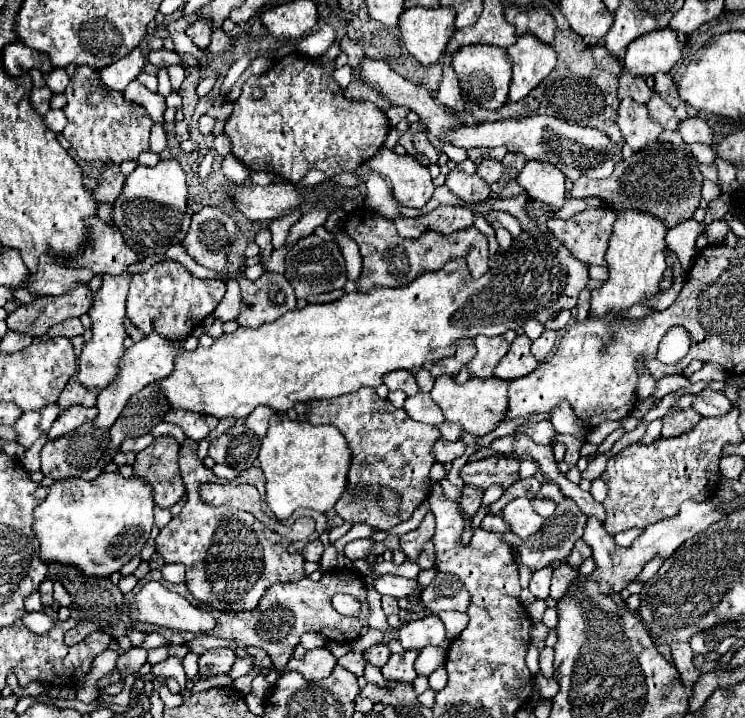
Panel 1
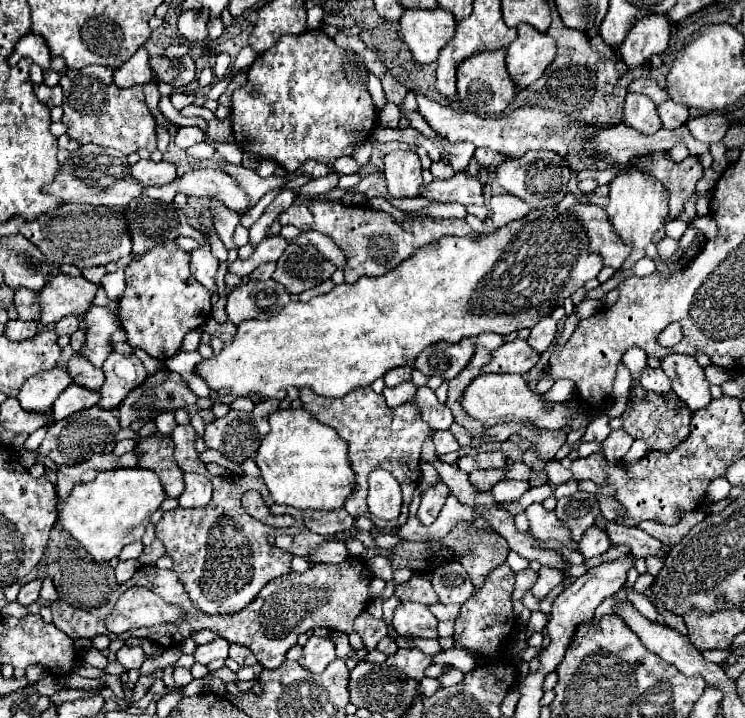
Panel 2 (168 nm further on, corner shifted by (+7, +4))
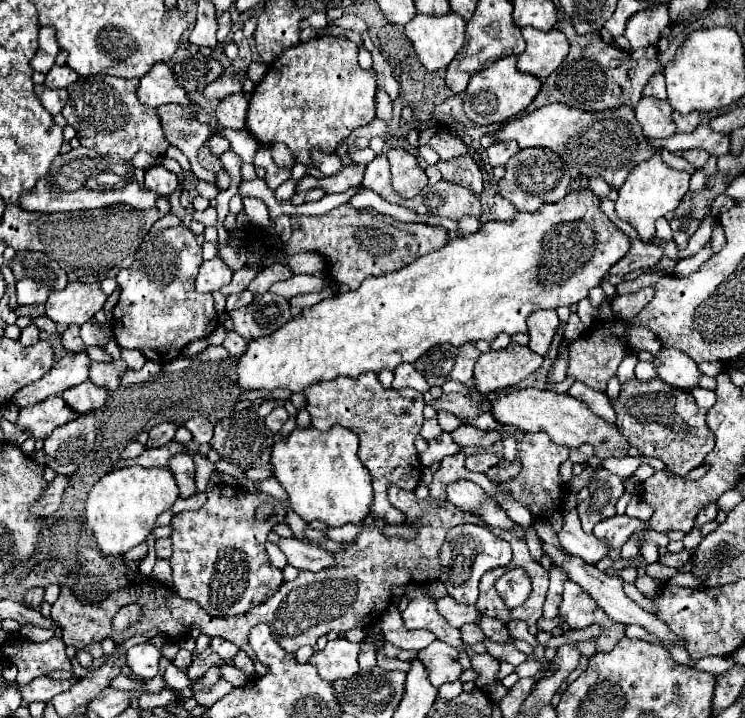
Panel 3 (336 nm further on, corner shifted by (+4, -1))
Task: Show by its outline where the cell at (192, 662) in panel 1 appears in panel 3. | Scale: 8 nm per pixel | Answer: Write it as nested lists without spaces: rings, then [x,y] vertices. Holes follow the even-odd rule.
[[[119,674],[116,678],[112,680],[110,684],[113,688],[123,690],[123,691],[131,691],[135,689],[140,689],[144,684],[144,681],[133,681],[132,678]]]

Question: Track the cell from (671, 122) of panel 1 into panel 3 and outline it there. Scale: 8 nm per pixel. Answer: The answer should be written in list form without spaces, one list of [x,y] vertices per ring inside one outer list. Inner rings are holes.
[[[694,111],[694,113],[688,113],[688,115],[682,115],[682,113],[672,113],[672,119],[676,123],[676,129],[678,131],[684,131],[684,133],[692,133],[696,129],[696,125],[700,123],[700,111]]]

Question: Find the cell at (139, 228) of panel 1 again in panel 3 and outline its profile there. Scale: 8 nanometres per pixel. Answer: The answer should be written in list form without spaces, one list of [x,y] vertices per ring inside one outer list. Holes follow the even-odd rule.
[[[154,165],[154,167],[146,169],[144,185],[146,185],[148,189],[154,189],[156,193],[166,193],[166,195],[170,195],[170,193],[176,191],[176,187],[178,187],[178,177],[176,177],[174,173],[170,173],[166,167]]]

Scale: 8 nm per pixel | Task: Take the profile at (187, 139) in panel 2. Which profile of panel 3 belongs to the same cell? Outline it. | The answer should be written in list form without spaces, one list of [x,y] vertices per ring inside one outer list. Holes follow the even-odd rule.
[[[212,135],[206,143],[208,143],[208,149],[210,149],[212,155],[220,155],[220,153],[230,149],[230,143],[224,137],[220,137],[220,135]]]

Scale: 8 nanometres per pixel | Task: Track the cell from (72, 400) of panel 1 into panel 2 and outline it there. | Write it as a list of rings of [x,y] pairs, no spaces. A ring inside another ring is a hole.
[[[73,354],[69,364],[69,374],[73,378],[73,382],[89,388],[89,390],[99,390],[105,382],[105,374],[101,368],[89,364],[89,360],[85,356],[79,356],[79,354]]]

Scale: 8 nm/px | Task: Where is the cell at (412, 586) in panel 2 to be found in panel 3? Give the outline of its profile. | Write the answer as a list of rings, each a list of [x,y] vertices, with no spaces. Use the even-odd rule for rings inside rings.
[[[440,597],[436,599],[436,611],[452,625],[452,627],[462,627],[464,623],[478,623],[480,611],[476,607],[466,607],[458,605],[452,597]]]

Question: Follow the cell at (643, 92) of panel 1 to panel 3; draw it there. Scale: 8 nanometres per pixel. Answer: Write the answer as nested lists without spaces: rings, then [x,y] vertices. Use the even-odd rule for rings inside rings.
[[[662,73],[654,75],[654,77],[648,81],[648,85],[644,87],[642,95],[646,95],[646,97],[656,97],[656,99],[666,101],[666,85],[664,85],[664,75],[662,75]]]

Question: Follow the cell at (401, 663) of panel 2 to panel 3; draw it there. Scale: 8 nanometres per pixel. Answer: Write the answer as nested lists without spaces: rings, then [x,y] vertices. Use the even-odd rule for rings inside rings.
[[[434,641],[430,647],[418,651],[416,659],[428,669],[428,679],[434,687],[440,687],[448,681],[456,681],[462,673],[462,667],[456,661],[456,653],[456,649],[444,645],[442,641]]]

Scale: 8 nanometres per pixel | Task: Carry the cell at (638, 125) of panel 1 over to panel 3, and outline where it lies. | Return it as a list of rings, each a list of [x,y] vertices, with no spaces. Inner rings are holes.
[[[642,97],[634,111],[648,139],[664,139],[676,133],[676,125],[672,123],[672,107],[668,105],[668,101]]]

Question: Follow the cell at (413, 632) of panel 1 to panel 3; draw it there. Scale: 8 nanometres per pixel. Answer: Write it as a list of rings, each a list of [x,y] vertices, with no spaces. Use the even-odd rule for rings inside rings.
[[[412,585],[410,589],[410,603],[408,607],[402,611],[402,621],[406,629],[428,629],[432,631],[440,641],[452,645],[454,649],[462,649],[462,641],[460,641],[460,631],[454,629],[452,625],[448,625],[436,611],[434,601],[430,601],[424,595],[424,587],[422,585]]]

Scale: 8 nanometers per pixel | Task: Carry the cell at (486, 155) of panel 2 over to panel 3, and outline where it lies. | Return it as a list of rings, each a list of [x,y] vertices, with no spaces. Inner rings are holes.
[[[504,141],[504,143],[494,143],[486,149],[488,161],[492,167],[504,167],[512,155],[518,153],[518,145],[514,141]]]

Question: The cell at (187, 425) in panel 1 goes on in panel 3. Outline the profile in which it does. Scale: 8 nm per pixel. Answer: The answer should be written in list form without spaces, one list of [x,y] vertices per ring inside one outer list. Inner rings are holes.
[[[192,417],[184,423],[184,427],[192,433],[196,443],[210,443],[212,439],[212,429],[214,425],[206,417]]]

